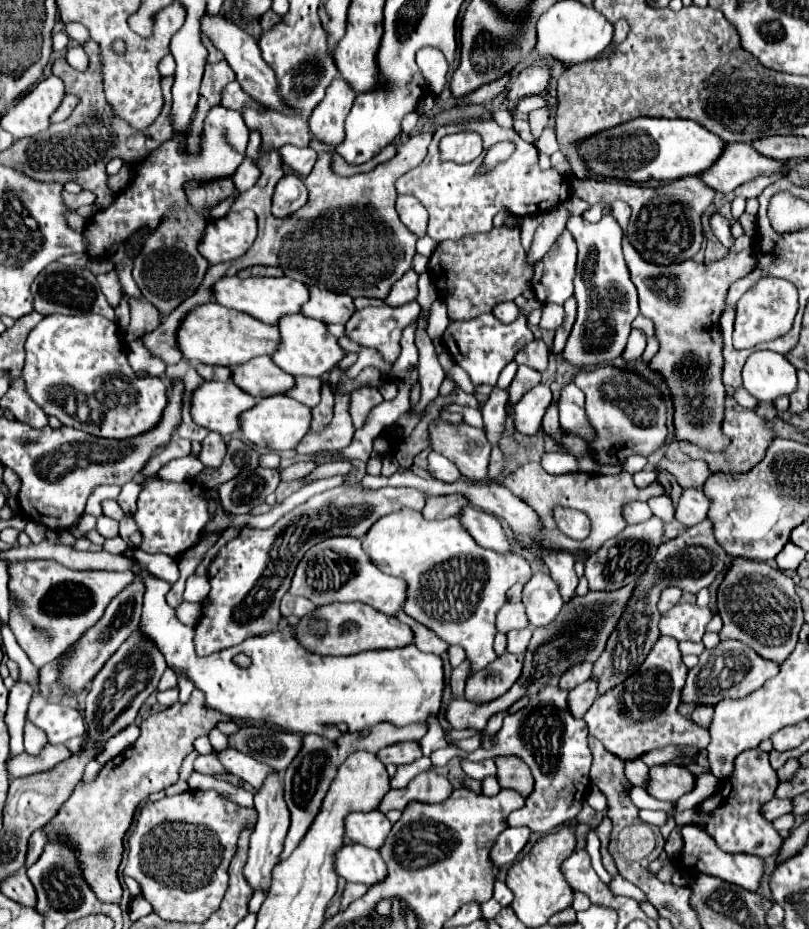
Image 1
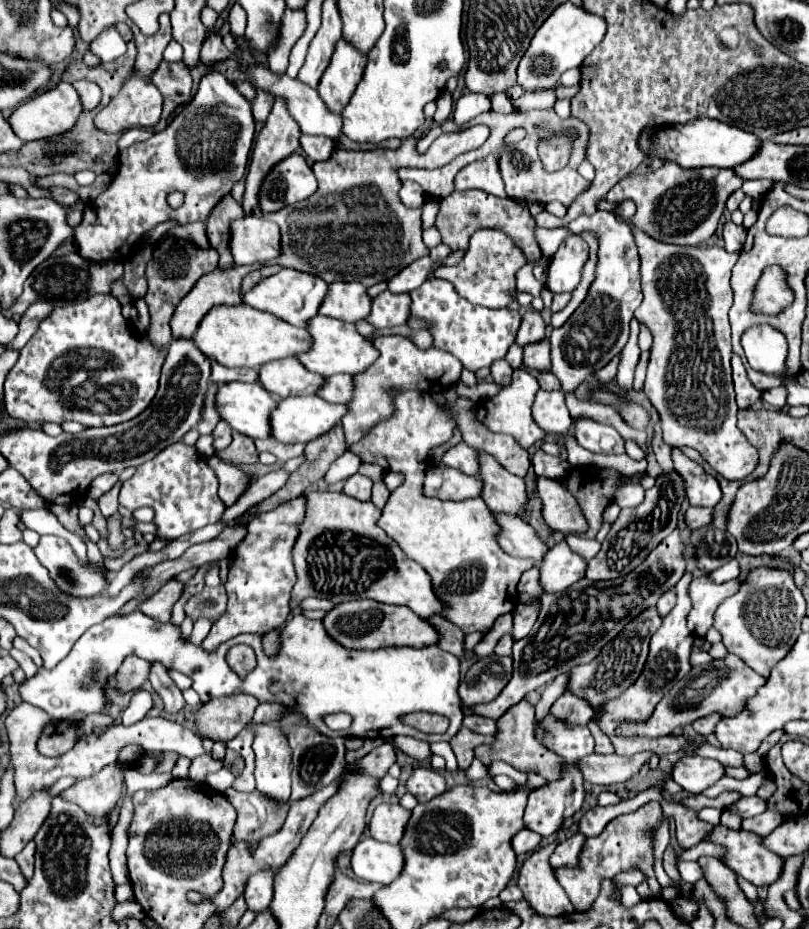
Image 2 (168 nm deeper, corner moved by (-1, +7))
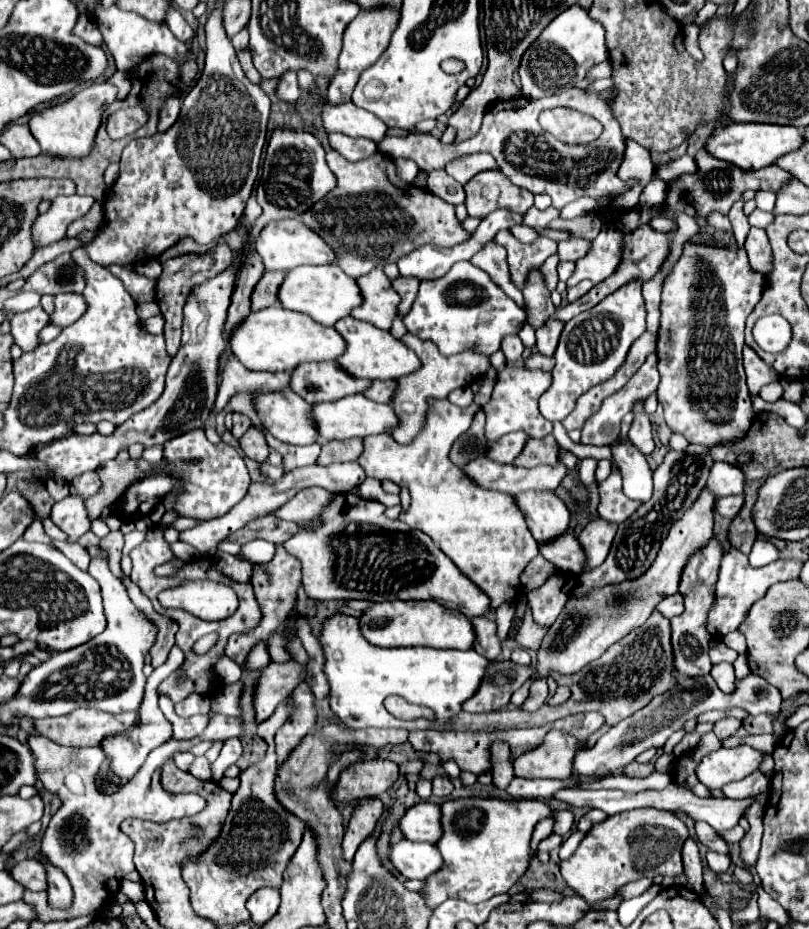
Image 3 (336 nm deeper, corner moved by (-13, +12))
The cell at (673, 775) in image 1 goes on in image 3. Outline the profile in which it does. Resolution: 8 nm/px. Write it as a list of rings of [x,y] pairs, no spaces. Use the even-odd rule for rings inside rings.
[[[737,746],[737,748],[719,748],[707,754],[697,766],[697,778],[709,790],[721,788],[727,782],[741,780],[747,774],[759,768],[763,752],[753,750],[751,746]]]

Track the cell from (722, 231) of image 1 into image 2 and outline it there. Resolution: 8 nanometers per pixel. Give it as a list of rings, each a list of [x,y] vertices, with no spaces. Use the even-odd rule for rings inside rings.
[[[727,223],[723,229],[723,239],[725,239],[725,249],[727,251],[741,251],[743,243],[745,243],[745,227],[735,225],[735,223]]]

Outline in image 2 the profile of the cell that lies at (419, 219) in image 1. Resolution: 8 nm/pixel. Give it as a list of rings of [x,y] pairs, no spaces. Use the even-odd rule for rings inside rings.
[[[403,181],[403,187],[401,187],[399,195],[401,195],[401,201],[407,207],[421,207],[425,203],[423,189],[417,183],[413,183],[413,181]]]

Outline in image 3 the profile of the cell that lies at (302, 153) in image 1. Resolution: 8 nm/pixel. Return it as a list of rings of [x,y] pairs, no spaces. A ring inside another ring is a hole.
[[[336,132],[328,134],[328,137],[331,148],[337,150],[343,158],[347,158],[351,162],[363,160],[363,158],[377,152],[377,144],[367,138],[349,138],[345,134]]]

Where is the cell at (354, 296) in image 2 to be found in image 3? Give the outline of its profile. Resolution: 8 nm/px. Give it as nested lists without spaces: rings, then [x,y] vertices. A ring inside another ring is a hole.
[[[371,270],[371,274],[365,274],[357,280],[361,288],[363,302],[361,306],[351,310],[351,316],[357,320],[365,320],[381,330],[389,330],[393,318],[397,316],[397,304],[399,294],[395,294],[389,278],[383,270]]]

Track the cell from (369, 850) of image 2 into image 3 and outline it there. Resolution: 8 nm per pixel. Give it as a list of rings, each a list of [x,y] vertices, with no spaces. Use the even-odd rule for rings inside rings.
[[[401,840],[389,846],[389,860],[405,878],[425,880],[429,874],[437,872],[443,864],[441,854],[435,844]]]

